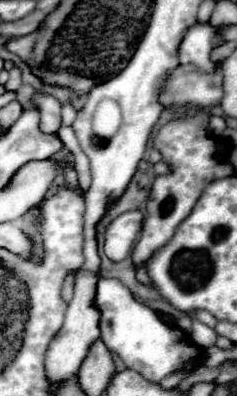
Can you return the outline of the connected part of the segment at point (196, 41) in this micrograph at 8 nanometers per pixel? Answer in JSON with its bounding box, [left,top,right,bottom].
[178,21,214,71]

